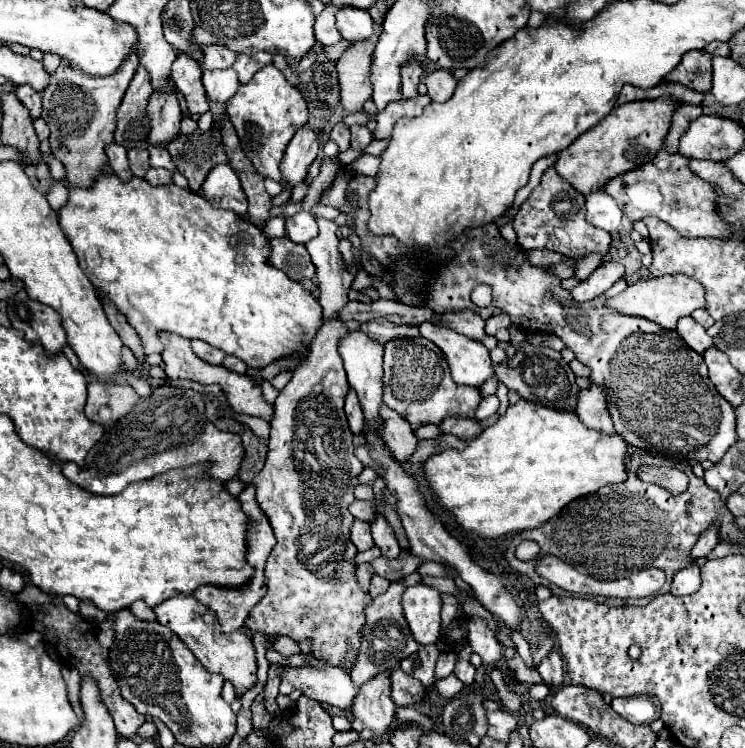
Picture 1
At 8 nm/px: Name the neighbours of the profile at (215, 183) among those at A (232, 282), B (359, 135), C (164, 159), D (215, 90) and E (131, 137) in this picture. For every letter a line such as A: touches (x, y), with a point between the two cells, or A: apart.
A: touches (218, 206)
B: apart
C: apart
D: apart
E: apart

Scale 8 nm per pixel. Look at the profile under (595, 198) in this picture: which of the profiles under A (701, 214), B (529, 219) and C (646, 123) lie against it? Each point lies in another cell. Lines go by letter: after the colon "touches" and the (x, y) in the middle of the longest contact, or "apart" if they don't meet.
A: touches (614, 199)
B: touches (586, 219)
C: touches (592, 191)

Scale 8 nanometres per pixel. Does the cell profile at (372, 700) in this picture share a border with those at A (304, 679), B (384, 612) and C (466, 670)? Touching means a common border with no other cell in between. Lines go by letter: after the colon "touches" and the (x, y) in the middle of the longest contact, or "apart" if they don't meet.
A: touches (354, 696)
B: touches (372, 677)
C: apart

